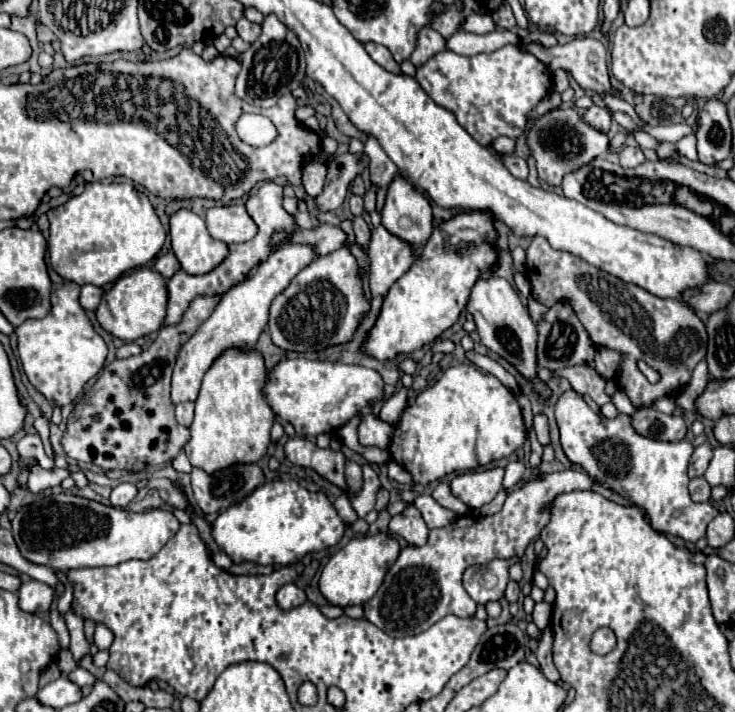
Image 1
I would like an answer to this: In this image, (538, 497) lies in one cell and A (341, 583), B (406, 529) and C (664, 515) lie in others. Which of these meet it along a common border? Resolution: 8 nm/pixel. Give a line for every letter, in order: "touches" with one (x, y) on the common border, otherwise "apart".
A: touches (383, 578)
B: touches (422, 544)
C: touches (587, 472)

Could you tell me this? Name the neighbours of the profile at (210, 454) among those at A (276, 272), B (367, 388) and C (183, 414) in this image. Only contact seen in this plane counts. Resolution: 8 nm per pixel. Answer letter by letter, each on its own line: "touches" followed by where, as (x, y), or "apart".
A: touches (214, 362)
B: touches (265, 399)
C: touches (193, 415)

